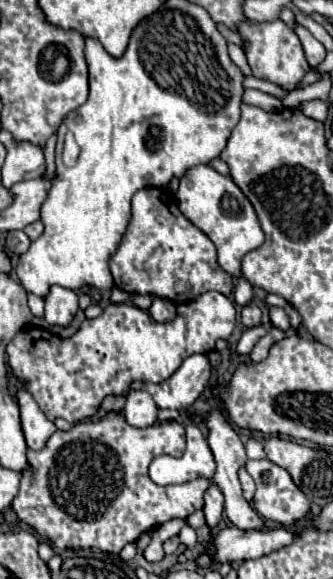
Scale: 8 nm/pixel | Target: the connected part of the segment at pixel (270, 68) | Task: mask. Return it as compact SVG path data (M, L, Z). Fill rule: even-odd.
M244 20L238 24L238 34L244 40L244 50L246 50L246 58L248 64L252 68L252 74L256 78L268 80L278 84L284 90L296 90L300 80L304 78L304 74L308 72L308 62L302 50L302 44L298 40L298 36L294 34L292 28L288 28L282 20L276 22L252 22L252 20Z

